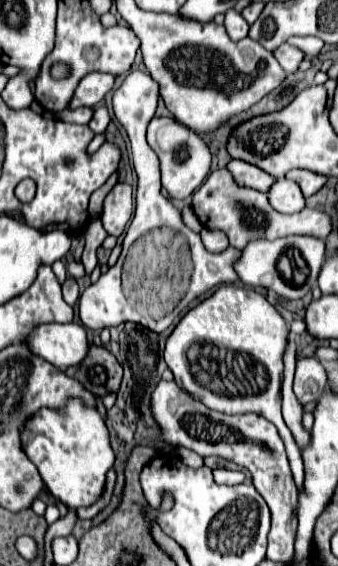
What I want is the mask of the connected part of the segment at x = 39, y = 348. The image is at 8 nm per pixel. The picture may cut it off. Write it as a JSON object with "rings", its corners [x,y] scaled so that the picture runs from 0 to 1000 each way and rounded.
{"rings":[[[121,572],[80,597],[92,618],[175,654],[228,647],[263,625],[257,583],[240,572]]]}

